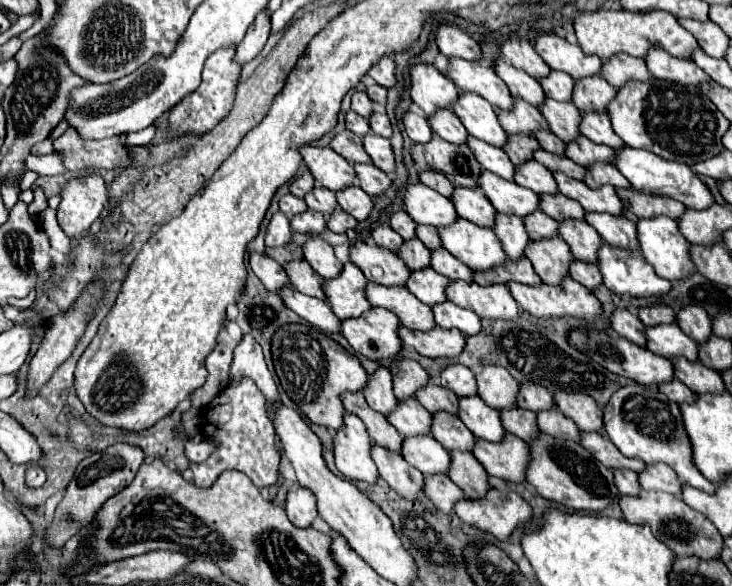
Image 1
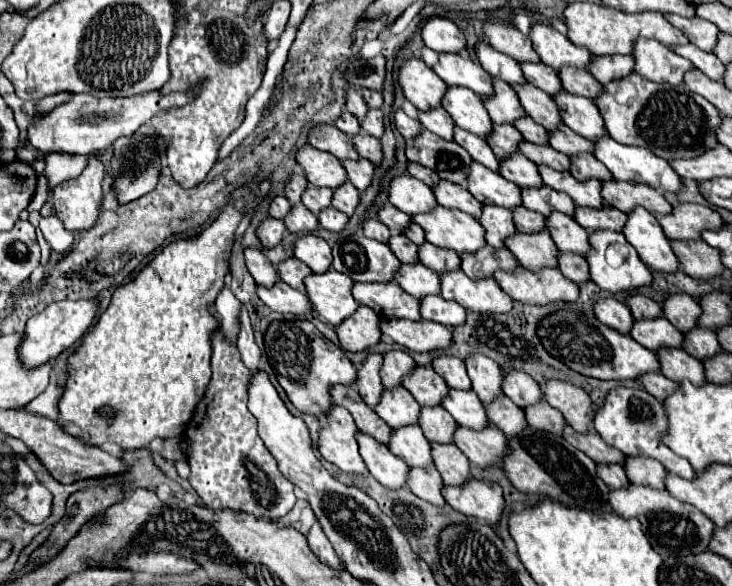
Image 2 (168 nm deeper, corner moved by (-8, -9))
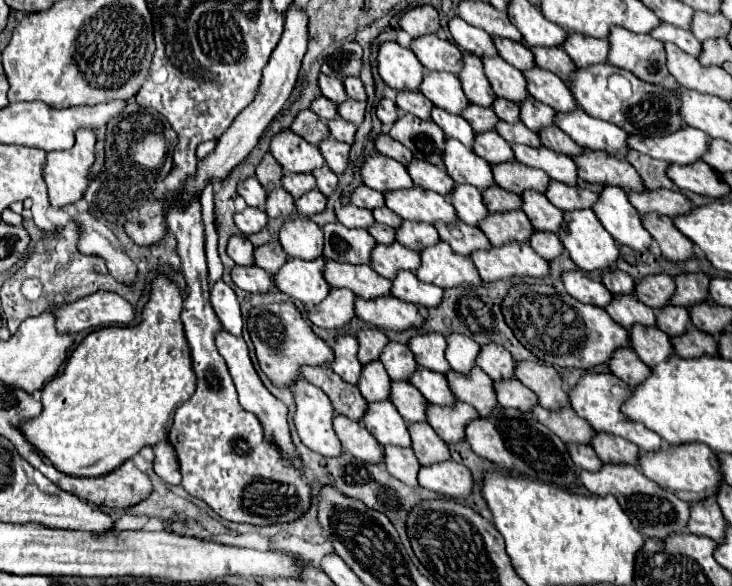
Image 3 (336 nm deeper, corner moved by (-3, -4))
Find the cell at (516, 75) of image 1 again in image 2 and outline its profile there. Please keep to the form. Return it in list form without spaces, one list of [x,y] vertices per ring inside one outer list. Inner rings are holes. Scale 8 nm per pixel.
[[[479,43],[477,47],[477,59],[481,61],[481,67],[491,73],[493,77],[509,83],[509,85],[525,85],[527,79],[519,67],[517,61],[511,57],[505,57],[503,53],[497,53],[489,43]]]

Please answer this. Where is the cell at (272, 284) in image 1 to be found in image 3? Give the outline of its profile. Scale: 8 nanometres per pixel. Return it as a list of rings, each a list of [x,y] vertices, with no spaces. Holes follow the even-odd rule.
[[[230,236],[230,240],[228,240],[228,256],[236,264],[252,266],[254,264],[252,252],[254,252],[254,246],[250,244],[250,240],[246,236]]]

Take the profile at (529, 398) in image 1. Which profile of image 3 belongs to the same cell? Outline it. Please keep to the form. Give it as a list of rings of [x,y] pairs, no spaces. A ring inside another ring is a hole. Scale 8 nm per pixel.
[[[488,342],[480,348],[476,356],[476,366],[480,366],[492,380],[508,380],[512,378],[512,354],[494,342]]]

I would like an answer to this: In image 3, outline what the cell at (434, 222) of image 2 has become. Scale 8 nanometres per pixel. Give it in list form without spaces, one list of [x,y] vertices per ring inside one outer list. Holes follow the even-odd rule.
[[[420,186],[386,192],[384,202],[390,210],[394,210],[400,218],[406,220],[424,220],[430,224],[442,220],[448,224],[458,218],[446,196],[432,190],[424,190]]]

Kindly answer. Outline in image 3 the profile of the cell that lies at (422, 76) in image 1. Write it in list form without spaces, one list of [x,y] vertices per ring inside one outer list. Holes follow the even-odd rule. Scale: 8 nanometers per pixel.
[[[384,42],[378,48],[376,68],[380,78],[394,90],[418,90],[424,74],[424,66],[410,48],[398,42]]]

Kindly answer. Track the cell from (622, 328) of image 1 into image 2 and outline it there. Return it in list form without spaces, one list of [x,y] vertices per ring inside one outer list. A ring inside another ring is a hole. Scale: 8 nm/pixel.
[[[613,297],[597,301],[597,305],[595,305],[595,315],[601,319],[601,323],[609,325],[611,329],[615,329],[615,331],[621,333],[621,335],[629,335],[633,323],[635,323],[629,307],[623,305],[623,303],[619,303],[619,301],[613,299]]]

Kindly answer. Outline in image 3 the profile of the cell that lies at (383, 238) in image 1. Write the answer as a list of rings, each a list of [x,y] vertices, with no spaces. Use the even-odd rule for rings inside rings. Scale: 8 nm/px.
[[[346,204],[340,206],[338,210],[334,210],[338,222],[342,222],[348,228],[368,228],[374,224],[372,212],[368,208],[358,208],[354,204]]]

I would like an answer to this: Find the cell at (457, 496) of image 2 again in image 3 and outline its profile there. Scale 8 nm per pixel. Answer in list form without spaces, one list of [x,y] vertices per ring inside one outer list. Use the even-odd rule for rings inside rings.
[[[446,460],[418,470],[418,484],[446,498],[466,498],[472,492],[472,474],[464,464]]]

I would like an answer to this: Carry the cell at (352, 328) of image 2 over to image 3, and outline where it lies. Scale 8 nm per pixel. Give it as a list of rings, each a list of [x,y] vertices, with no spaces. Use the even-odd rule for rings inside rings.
[[[330,288],[328,296],[308,308],[308,320],[320,328],[340,328],[354,318],[354,294],[348,288]]]

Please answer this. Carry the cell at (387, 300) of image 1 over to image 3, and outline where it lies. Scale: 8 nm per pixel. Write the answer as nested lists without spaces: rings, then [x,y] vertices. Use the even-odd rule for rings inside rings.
[[[324,258],[324,280],[330,286],[336,288],[348,288],[356,296],[364,296],[366,300],[372,300],[376,296],[390,294],[390,280],[384,280],[384,276],[372,272],[368,264],[346,264],[346,262],[336,262],[330,258]]]

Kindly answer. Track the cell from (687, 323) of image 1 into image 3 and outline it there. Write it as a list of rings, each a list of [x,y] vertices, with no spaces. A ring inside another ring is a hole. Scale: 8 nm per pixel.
[[[666,274],[646,276],[640,282],[636,282],[634,294],[640,302],[644,302],[646,306],[656,310],[656,308],[668,304],[670,296],[674,294],[674,280]]]

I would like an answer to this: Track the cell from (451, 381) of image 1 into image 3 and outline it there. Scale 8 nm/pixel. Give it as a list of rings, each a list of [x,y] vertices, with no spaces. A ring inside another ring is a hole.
[[[436,332],[418,334],[408,340],[408,348],[412,350],[416,364],[440,374],[446,374],[450,370],[450,364],[444,360],[444,344],[444,336]]]

